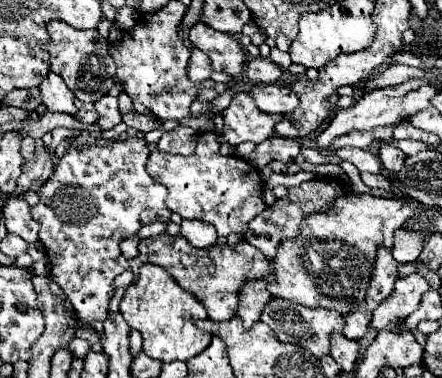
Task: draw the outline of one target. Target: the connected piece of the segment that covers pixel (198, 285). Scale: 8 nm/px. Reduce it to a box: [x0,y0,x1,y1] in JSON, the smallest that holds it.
[138,233,270,321]

